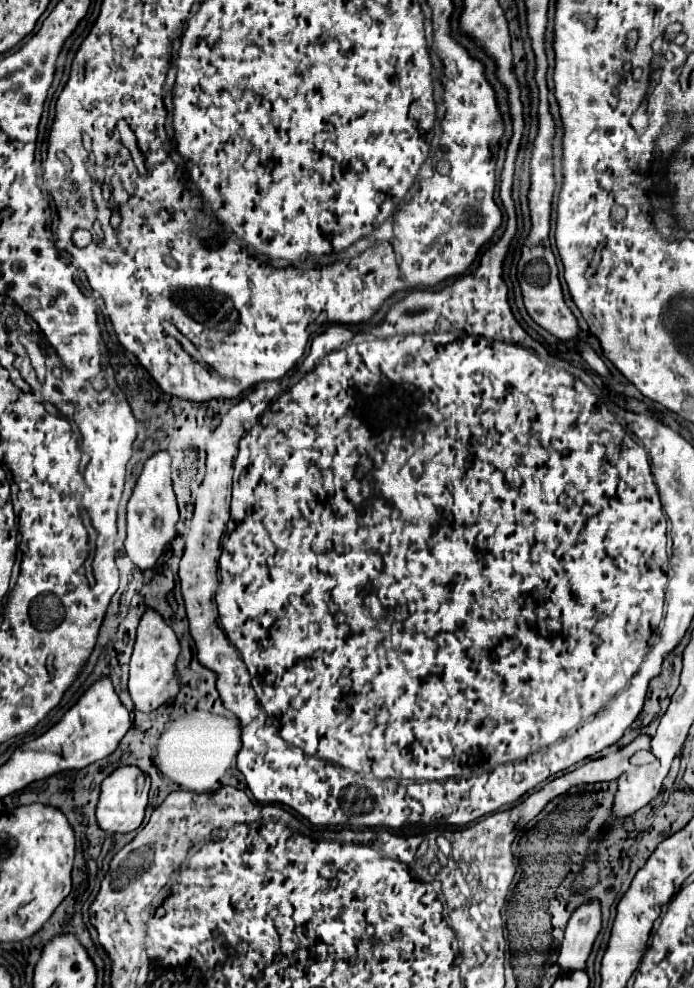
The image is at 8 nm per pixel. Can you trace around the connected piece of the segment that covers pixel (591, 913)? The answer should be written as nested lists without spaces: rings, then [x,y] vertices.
[[[598,901],[586,903],[574,911],[566,927],[564,941],[560,943],[558,965],[562,971],[586,969],[586,959],[600,931],[600,919],[602,919],[602,913],[600,913]]]

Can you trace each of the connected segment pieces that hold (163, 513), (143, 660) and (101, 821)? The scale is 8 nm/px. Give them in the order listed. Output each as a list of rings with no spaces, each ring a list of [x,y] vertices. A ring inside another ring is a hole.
[[[158,451],[146,461],[134,487],[134,493],[128,501],[128,535],[124,539],[124,549],[138,569],[146,571],[156,565],[166,543],[176,535],[176,521],[178,505],[176,495],[172,491],[170,455],[166,451]]]
[[[152,609],[144,613],[138,625],[138,637],[134,645],[134,653],[130,659],[130,679],[128,679],[128,693],[134,701],[136,711],[152,713],[160,705],[174,699],[180,691],[180,677],[176,671],[176,659],[180,655],[180,643],[172,627]]]
[[[120,767],[102,781],[102,793],[96,805],[96,821],[106,833],[130,833],[140,827],[148,805],[148,787],[144,787],[142,793],[138,791],[138,775],[138,767]]]

